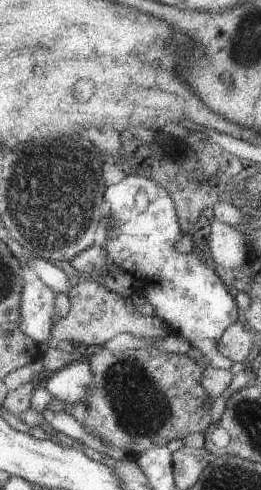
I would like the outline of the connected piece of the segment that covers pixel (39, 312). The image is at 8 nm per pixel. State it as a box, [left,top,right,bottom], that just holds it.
[21,278,57,345]

